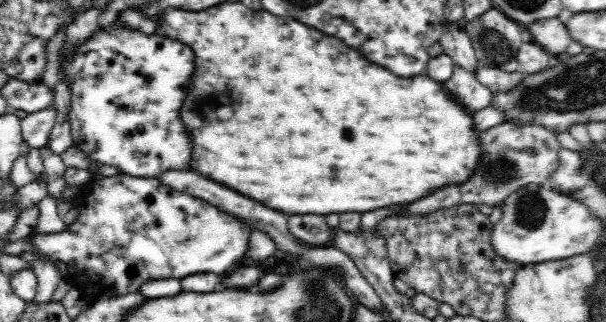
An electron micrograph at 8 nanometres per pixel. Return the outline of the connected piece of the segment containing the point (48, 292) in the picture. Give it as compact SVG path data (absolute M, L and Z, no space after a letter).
M21 253L21 255L17 255L17 259L27 261L31 265L31 269L35 271L37 279L39 279L37 297L33 299L33 303L51 303L53 291L63 277L61 269L59 269L59 263L57 261L53 263L53 261L41 257L41 255L35 255L35 253Z

